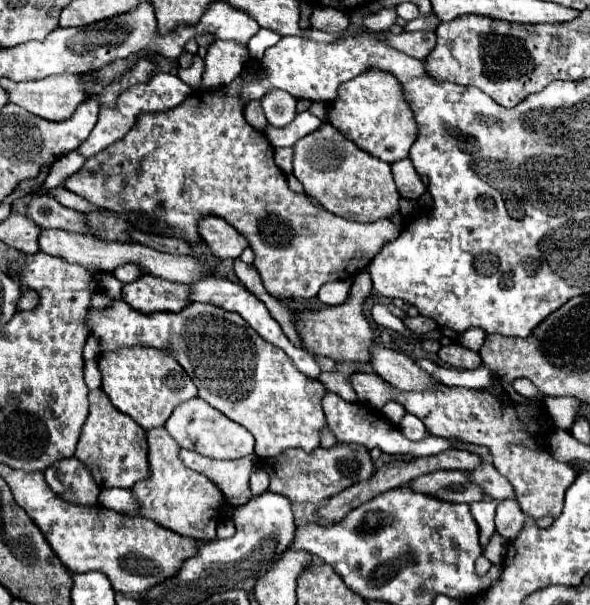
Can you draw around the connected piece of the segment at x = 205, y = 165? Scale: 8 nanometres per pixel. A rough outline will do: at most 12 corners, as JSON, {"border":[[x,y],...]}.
{"border":[[242,80],[144,114],[64,188],[200,242],[220,216],[278,300],[354,278],[388,220],[288,188]]}

